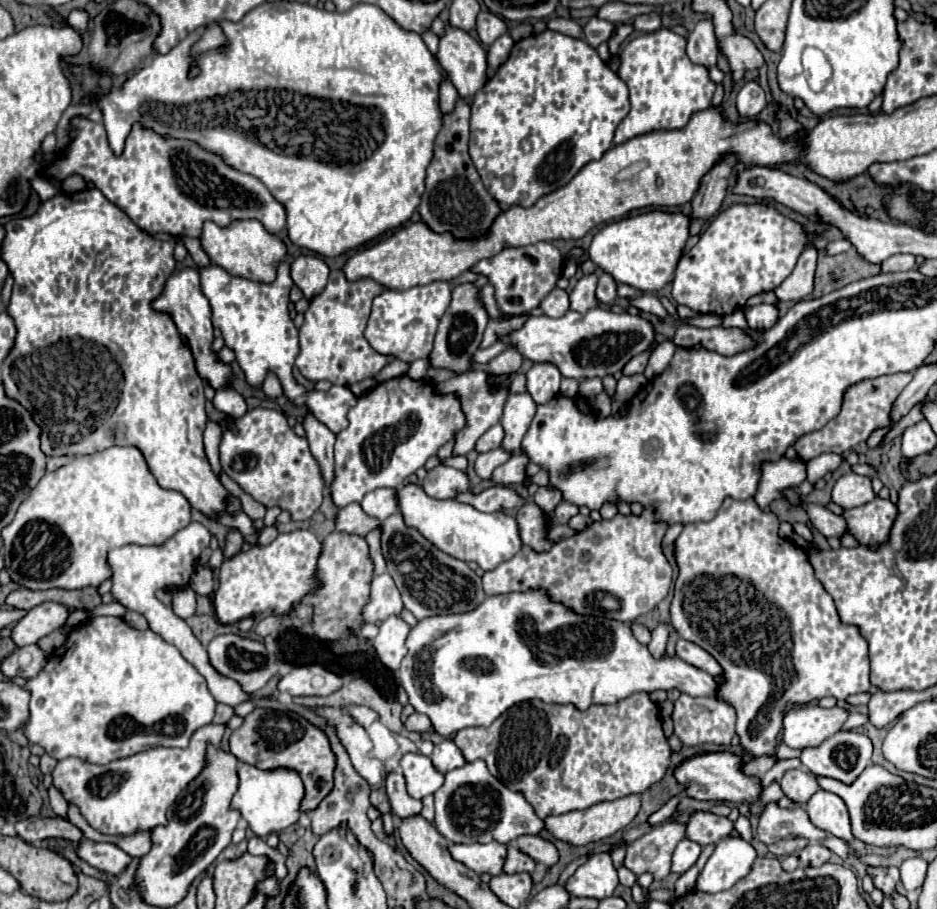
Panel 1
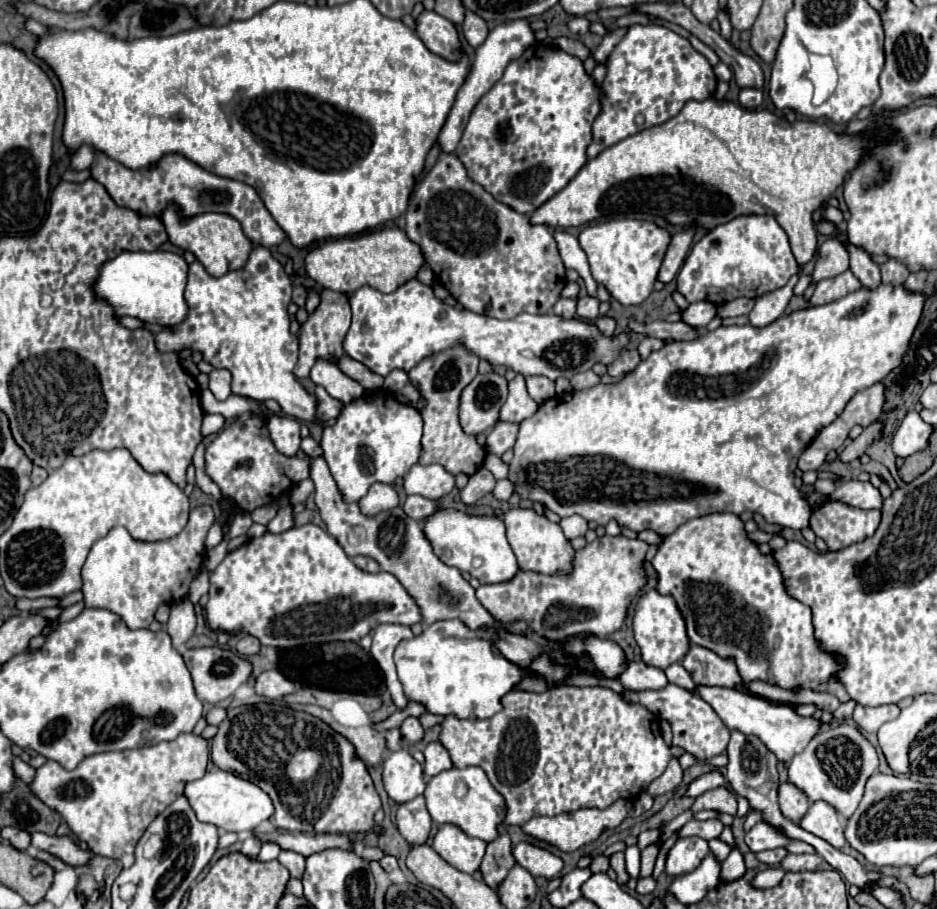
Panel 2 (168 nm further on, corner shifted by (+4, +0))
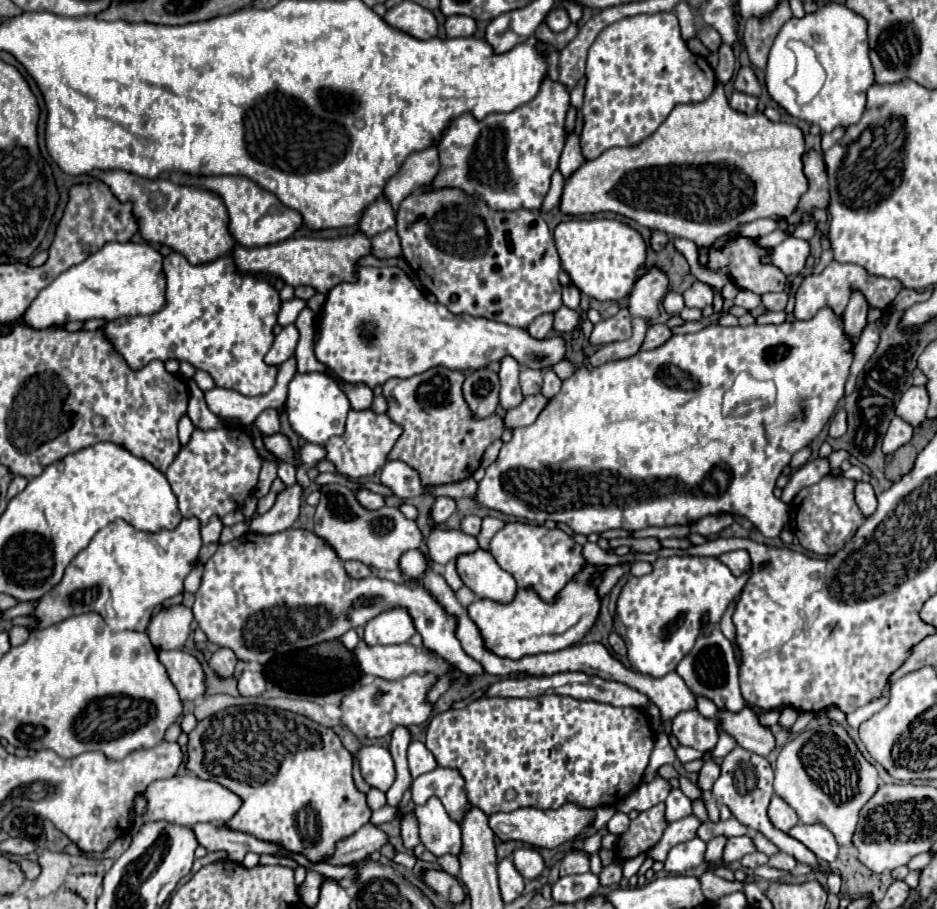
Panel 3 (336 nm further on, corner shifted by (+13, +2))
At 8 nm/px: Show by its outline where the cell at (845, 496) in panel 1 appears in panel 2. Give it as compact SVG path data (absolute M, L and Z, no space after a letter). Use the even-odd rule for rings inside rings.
M861 481L841 483L831 495L831 499L845 501L859 509L881 509L881 503L883 503L879 489L875 489L871 483L861 483Z

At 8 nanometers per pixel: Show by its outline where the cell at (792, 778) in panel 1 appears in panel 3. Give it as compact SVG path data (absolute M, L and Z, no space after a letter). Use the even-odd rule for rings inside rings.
M778 795L772 797L770 807L768 807L768 817L770 821L782 829L782 831L790 831L790 827L794 827L798 823L796 819L796 811L792 811L792 807L788 807L788 803L784 803L784 799L780 799Z

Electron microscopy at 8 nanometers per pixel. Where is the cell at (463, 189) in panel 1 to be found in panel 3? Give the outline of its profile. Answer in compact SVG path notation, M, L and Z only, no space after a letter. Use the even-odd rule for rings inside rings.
M424 187L416 195L408 195L396 211L396 231L402 255L418 275L422 285L452 313L488 317L512 327L526 329L532 319L562 307L560 299L560 257L552 233L538 211L494 211L482 199L468 197L454 187Z

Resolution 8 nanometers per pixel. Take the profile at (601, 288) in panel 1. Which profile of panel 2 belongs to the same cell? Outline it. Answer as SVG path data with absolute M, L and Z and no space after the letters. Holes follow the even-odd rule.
M589 295L579 297L579 301L577 301L577 313L575 315L579 319L585 319L587 323L595 321L599 317L599 299L589 297Z

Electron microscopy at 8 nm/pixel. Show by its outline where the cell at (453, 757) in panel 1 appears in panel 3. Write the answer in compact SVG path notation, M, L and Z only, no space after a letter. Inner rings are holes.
M412 741L410 743L410 747L408 747L408 763L410 763L410 773L412 773L414 779L418 775L428 773L428 771L434 771L438 767L434 755L420 741Z

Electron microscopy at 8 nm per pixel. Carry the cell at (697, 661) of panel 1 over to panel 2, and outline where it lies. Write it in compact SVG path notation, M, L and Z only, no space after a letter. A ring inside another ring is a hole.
M691 645L689 653L683 659L683 667L691 673L697 685L735 689L743 683L733 657L719 657L701 645Z

